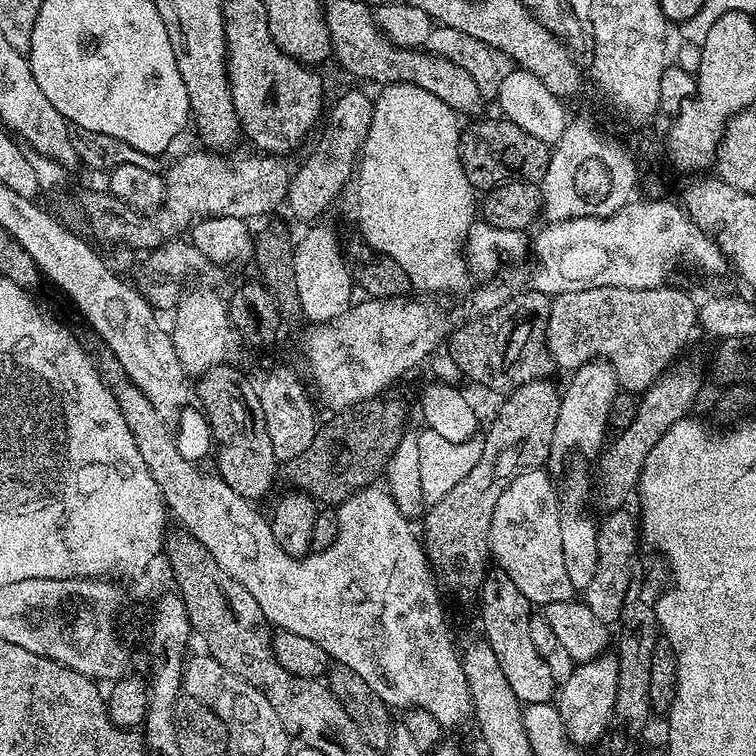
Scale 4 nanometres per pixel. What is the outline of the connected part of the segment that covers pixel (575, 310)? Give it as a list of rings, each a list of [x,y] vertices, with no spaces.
[[[672,287],[590,288],[555,297],[546,326],[551,363],[575,370],[599,358],[611,364],[623,391],[643,394],[679,357],[698,324],[697,301]]]

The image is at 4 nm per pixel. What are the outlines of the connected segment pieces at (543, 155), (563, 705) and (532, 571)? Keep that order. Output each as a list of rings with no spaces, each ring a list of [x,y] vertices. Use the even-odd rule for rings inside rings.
[[[497,118],[497,120],[480,120],[477,119],[475,122],[477,124],[472,124],[463,129],[460,134],[460,161],[462,162],[462,170],[466,174],[466,178],[476,190],[487,190],[490,188],[497,188],[499,184],[505,184],[511,180],[526,180],[529,182],[539,182],[543,180],[546,170],[550,166],[550,158],[552,157],[552,148],[546,142],[542,142],[538,138],[534,138],[534,134],[526,134],[526,130],[522,130],[522,126],[514,126],[514,122],[505,120],[503,118]]]
[[[601,654],[584,664],[576,664],[570,678],[558,688],[560,717],[568,731],[568,739],[577,746],[589,746],[604,736],[614,720],[614,702],[618,694],[618,662],[615,655]]]
[[[527,468],[502,490],[502,498],[494,506],[494,522],[490,522],[488,539],[495,563],[534,606],[547,606],[574,596],[570,578],[566,578],[566,562],[562,559],[560,496],[546,473],[544,468]]]

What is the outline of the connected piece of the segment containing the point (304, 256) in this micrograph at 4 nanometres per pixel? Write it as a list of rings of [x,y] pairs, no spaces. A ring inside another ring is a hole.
[[[316,222],[311,225],[312,228],[308,233],[305,234],[301,240],[297,239],[295,241],[294,247],[296,249],[296,253],[294,254],[294,258],[292,259],[292,265],[294,266],[294,278],[296,279],[296,289],[298,290],[298,298],[300,299],[300,310],[301,313],[306,317],[309,316],[309,321],[312,324],[325,324],[326,322],[330,322],[334,318],[338,318],[341,316],[345,310],[353,303],[354,297],[352,297],[352,288],[354,292],[354,281],[352,279],[352,270],[349,264],[349,261],[346,259],[345,249],[342,247],[342,240],[340,244],[340,236],[335,232],[334,229],[331,228],[330,225],[324,224],[325,222]]]

